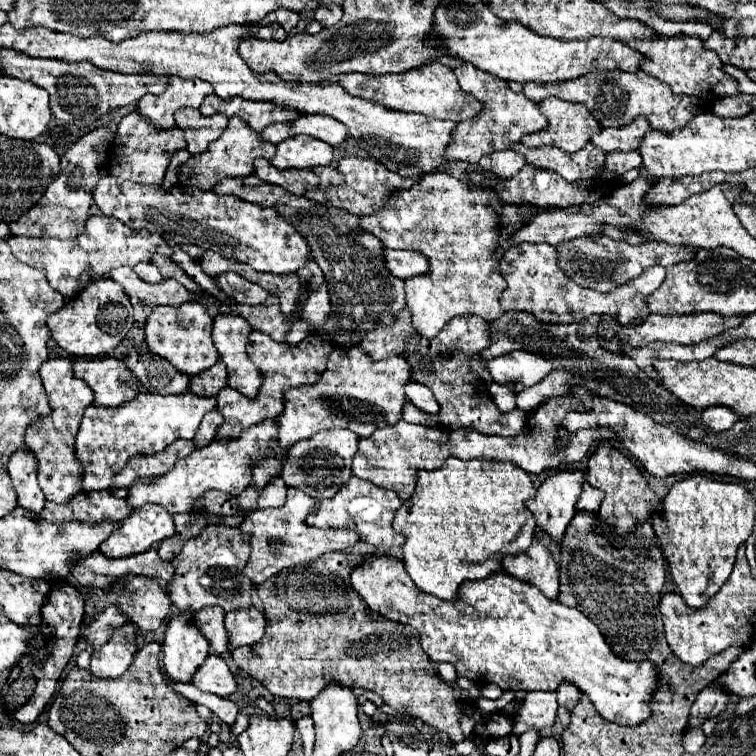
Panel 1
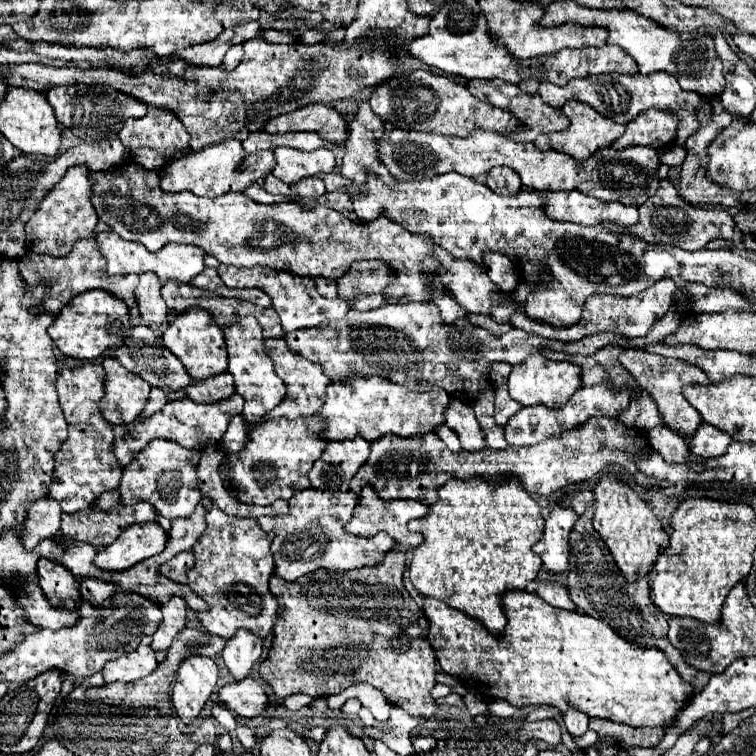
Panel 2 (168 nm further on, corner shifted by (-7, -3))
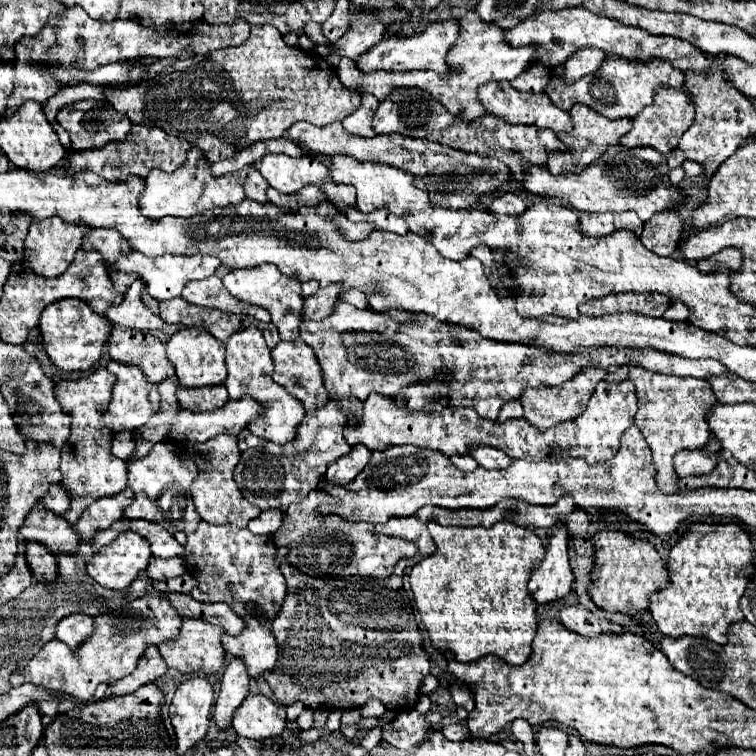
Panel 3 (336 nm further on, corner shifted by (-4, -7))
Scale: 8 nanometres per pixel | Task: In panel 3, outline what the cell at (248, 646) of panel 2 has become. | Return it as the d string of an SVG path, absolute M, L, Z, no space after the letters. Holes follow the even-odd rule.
M231 658L231 662L225 666L225 672L221 676L221 690L215 704L215 724L219 728L231 726L231 712L243 702L243 698L249 694L249 674L243 658Z

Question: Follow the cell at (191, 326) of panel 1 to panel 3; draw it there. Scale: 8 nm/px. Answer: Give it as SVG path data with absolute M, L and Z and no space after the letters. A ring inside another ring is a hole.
M201 328L177 330L169 338L165 348L167 348L169 360L175 364L177 380L179 380L181 386L197 388L197 386L215 386L215 384L223 384L225 382L225 378L227 378L227 370L225 370L225 344L215 340L215 336L211 336L209 332L205 332Z

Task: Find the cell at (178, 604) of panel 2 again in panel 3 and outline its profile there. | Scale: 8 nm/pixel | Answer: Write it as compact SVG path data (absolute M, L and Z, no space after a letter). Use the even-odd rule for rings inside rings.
M183 616L179 636L175 640L165 640L159 644L159 652L169 668L175 668L179 672L191 674L191 672L203 672L203 674L217 674L223 666L223 646L221 646L221 634L223 628L213 626L209 622Z

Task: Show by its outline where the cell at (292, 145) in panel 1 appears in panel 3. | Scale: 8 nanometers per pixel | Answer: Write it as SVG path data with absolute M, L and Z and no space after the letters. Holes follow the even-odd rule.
M267 154L257 164L261 176L283 194L295 194L305 184L323 184L329 168L311 156L291 158L287 154Z

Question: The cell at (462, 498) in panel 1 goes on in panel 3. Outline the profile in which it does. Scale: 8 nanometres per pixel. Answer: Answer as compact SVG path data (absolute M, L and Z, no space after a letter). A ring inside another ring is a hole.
M501 520L501 522L495 522L493 526L485 528L485 526L441 526L437 522L429 522L427 524L429 528L429 534L433 536L433 542L437 544L437 550L419 560L413 568L411 568L411 590L415 594L415 604L417 604L417 610L421 612L421 618L423 618L423 624L425 628L429 630L429 636L435 644L435 648L439 648L439 652L445 652L445 650L451 650L455 654L455 658L459 662L473 662L485 654L495 654L499 656L501 660L509 662L509 664L523 664L527 658L529 658L529 652L531 652L531 642L535 638L535 630L537 630L537 618L535 618L535 610L537 610L537 602L531 600L531 594L527 590L527 580L531 578L531 568L535 562L543 560L543 554L545 554L545 548L539 540L539 536L529 528L529 526L519 526L511 520Z

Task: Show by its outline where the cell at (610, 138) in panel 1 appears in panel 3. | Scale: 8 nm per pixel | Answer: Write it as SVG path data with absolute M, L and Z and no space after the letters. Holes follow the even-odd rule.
M661 88L655 96L655 104L651 104L651 108L645 108L639 116L635 116L633 120L633 128L631 132L627 132L619 144L627 146L627 148L637 148L637 146L651 146L661 154L669 154L671 150L677 148L679 138L683 136L683 132L691 126L693 122L693 114L695 110L691 108L691 100L685 92L685 88Z

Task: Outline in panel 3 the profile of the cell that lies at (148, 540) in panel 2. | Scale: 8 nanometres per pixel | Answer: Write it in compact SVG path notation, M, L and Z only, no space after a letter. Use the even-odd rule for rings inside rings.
M121 532L111 544L95 552L87 562L87 574L111 590L127 588L151 560L151 546L135 532Z

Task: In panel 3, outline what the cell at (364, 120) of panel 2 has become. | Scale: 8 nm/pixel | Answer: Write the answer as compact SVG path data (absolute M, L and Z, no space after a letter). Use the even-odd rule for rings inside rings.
M361 94L361 106L343 120L343 128L349 134L373 136L375 130L371 126L371 120L373 120L373 114L375 114L377 106L379 106L379 100L373 94Z

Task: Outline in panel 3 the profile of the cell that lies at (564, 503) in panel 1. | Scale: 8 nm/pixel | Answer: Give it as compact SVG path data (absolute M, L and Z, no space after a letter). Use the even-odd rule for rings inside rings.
M557 528L549 538L549 546L541 564L533 568L529 580L531 596L545 604L551 600L559 600L569 594L573 584L573 572L569 568L567 558L567 530Z

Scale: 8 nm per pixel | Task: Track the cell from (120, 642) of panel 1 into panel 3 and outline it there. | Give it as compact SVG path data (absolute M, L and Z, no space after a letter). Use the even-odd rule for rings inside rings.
M149 646L143 652L143 656L139 658L135 672L131 672L129 676L125 676L125 678L115 680L115 682L109 684L109 694L111 696L123 696L123 694L135 692L139 686L159 680L165 672L167 672L167 664L161 658L159 648L157 646Z

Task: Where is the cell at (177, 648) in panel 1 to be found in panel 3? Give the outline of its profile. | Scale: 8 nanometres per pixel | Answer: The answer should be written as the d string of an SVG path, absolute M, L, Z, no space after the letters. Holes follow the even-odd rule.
M195 674L193 678L179 684L169 706L169 718L173 722L177 748L181 754L193 748L205 736L213 702L215 692L207 676Z

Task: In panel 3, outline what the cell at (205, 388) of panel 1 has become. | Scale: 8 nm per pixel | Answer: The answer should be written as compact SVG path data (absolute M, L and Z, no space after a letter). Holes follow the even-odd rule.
M223 384L203 386L203 388L183 388L181 386L177 390L177 400L179 400L181 408L185 408L185 410L205 412L205 410L221 408L229 400L229 394Z

